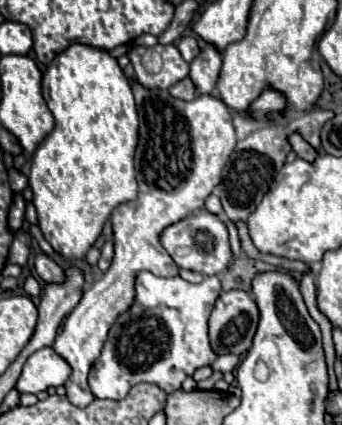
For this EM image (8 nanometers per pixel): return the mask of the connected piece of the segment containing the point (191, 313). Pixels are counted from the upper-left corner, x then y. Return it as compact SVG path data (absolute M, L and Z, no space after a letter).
M143 271L137 275L135 291L137 291L137 297L135 297L133 307L127 313L119 315L117 323L109 331L109 339L101 351L99 361L91 369L89 387L97 399L119 401L129 393L131 385L137 385L137 383L157 383L167 393L173 393L181 389L181 383L185 381L185 377L191 377L199 367L213 365L213 361L217 359L217 353L211 349L211 343L209 343L207 319L221 291L219 277L215 275L205 277L203 283L193 285L181 279L179 275L165 279L165 277L157 277L153 273Z

